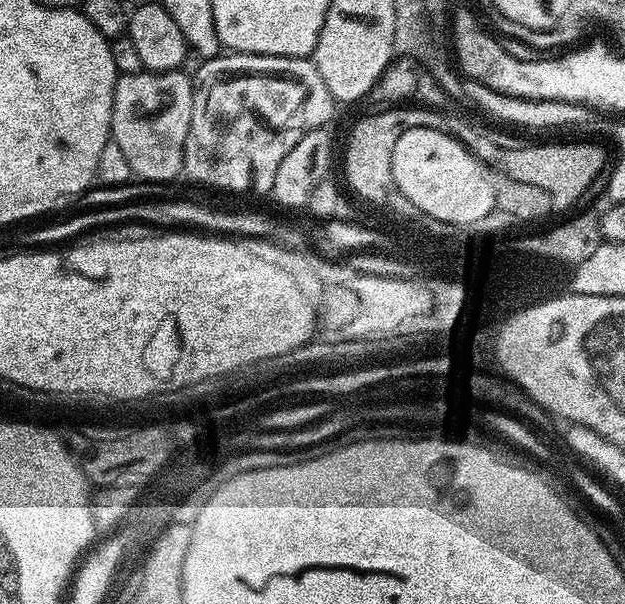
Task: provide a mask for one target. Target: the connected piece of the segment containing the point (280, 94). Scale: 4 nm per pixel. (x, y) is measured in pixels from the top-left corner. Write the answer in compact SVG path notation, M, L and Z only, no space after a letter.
M234 52L220 53L217 58L209 58L198 63L199 71L193 74L193 108L191 109L191 123L183 149L183 169L186 177L200 182L203 186L212 186L215 190L232 190L235 194L247 194L252 190L255 194L266 195L273 188L273 180L277 180L277 168L281 168L281 160L297 148L297 140L309 132L326 127L331 113L337 109L337 103L332 98L329 88L325 88L325 80L321 80L321 72L317 72L314 61L310 57L282 58L281 56L269 56L268 54L236 54Z

